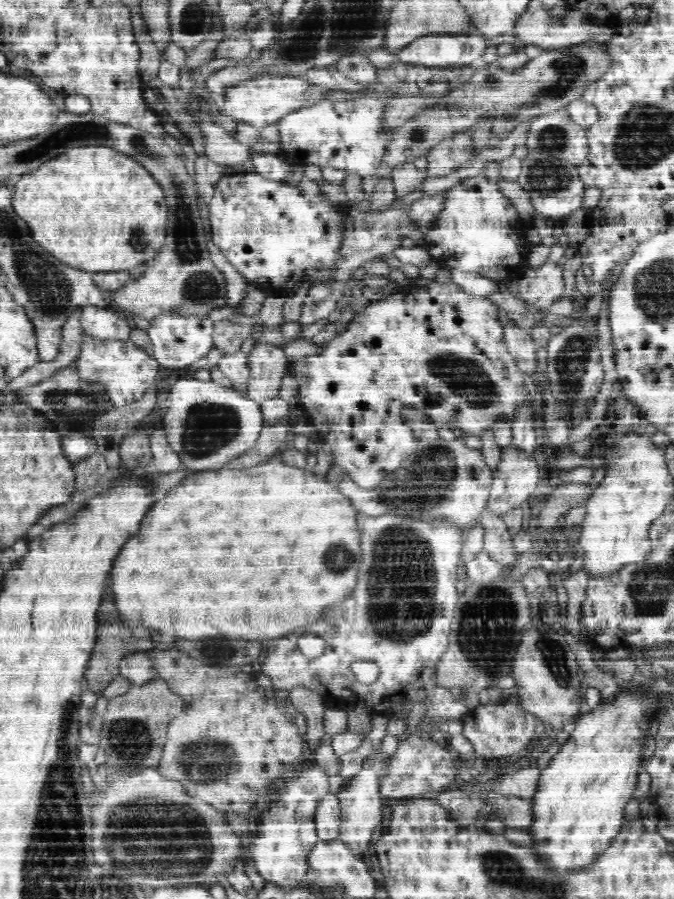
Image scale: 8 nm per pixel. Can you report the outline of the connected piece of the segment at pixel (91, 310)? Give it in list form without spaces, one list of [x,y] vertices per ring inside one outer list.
[[[93,305],[82,308],[81,328],[98,338],[128,338],[130,325],[124,314],[114,306],[96,307]]]

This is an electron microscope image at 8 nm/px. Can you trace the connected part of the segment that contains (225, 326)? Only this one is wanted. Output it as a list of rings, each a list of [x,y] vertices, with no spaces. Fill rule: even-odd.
[[[236,314],[228,320],[216,321],[213,326],[213,343],[222,354],[238,352],[246,338],[252,336],[254,326],[260,322],[257,314]]]

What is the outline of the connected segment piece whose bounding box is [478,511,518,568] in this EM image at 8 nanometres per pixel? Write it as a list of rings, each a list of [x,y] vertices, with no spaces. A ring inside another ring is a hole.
[[[484,511],[478,521],[486,527],[483,550],[504,568],[516,560],[517,550],[503,519]]]

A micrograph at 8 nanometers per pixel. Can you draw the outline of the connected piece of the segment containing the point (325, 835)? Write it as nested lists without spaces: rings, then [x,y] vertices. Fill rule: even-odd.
[[[328,793],[316,804],[316,830],[320,841],[333,841],[338,838],[341,827],[339,798]]]

